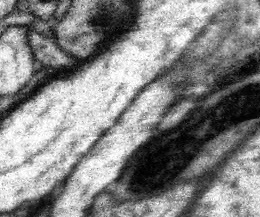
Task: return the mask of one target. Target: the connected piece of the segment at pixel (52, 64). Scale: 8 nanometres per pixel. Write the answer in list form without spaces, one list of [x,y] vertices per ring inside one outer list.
[[[34,29],[28,30],[28,41],[36,59],[53,70],[72,70],[79,60],[71,54],[64,54],[54,39],[48,38]]]

